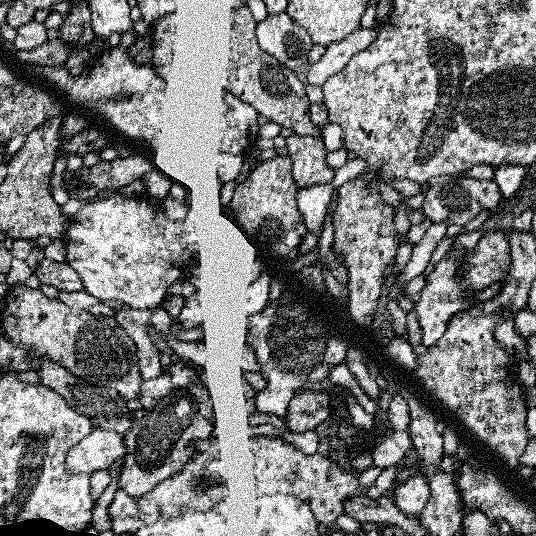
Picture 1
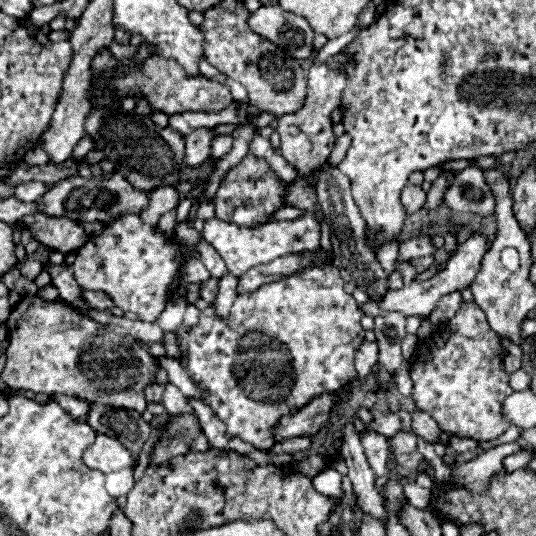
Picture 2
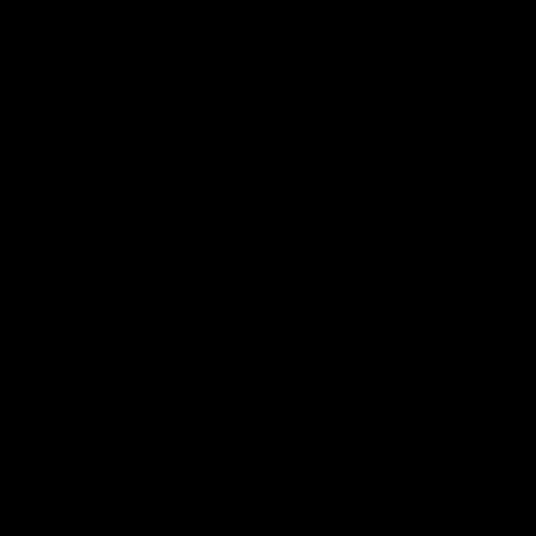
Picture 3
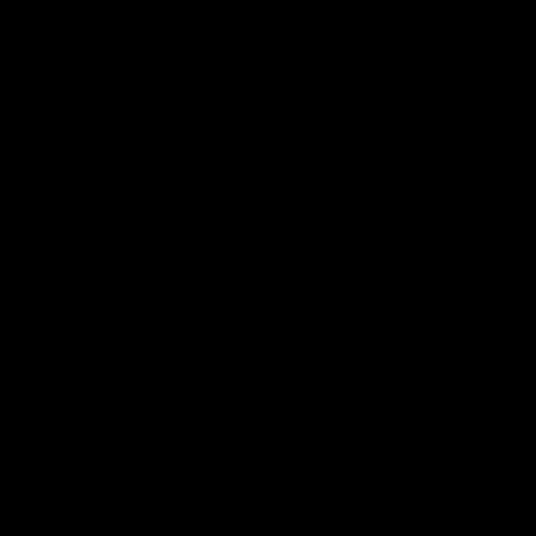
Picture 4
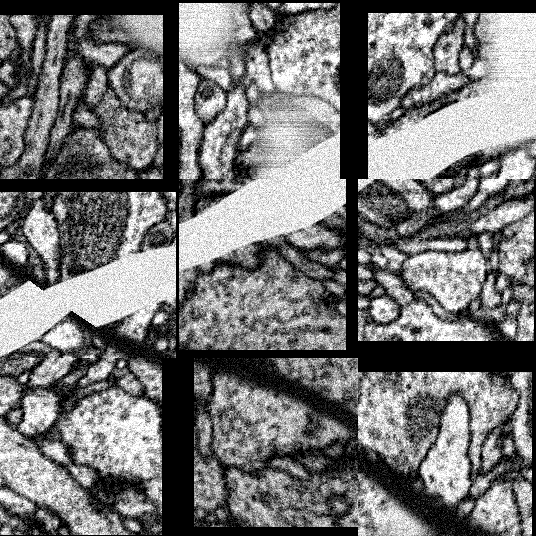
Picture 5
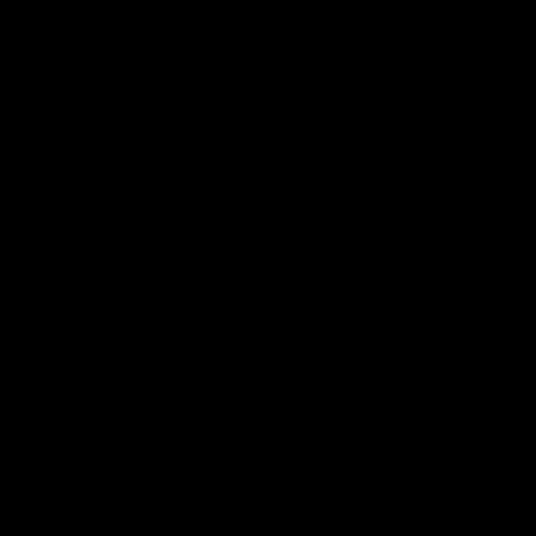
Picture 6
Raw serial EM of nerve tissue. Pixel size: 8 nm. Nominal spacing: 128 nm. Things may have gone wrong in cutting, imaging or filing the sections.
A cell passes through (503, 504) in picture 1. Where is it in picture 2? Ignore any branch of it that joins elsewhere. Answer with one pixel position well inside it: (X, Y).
(516, 507)

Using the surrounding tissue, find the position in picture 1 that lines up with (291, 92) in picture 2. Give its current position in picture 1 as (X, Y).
(296, 111)

